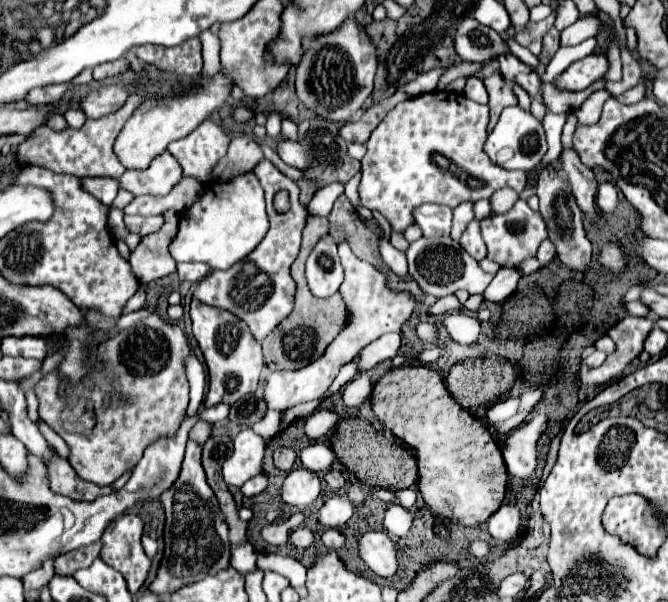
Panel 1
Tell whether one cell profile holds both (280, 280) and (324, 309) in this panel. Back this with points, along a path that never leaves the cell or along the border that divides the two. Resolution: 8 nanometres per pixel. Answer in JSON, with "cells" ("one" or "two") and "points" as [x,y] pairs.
{"cells":"two","points":[[277,326],[292,313],[295,304],[297,284],[292,278],[291,267],[294,260],[298,257],[301,247]]}

